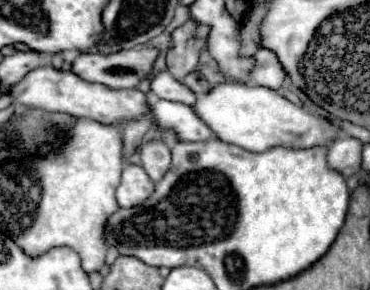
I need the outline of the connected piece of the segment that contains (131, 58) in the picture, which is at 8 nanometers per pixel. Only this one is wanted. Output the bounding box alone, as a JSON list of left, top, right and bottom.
[71,48,157,90]

